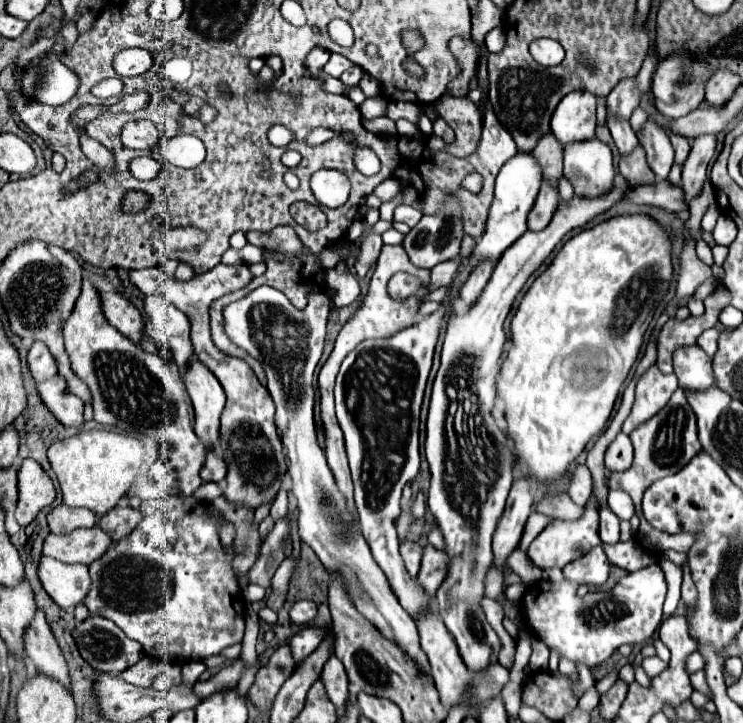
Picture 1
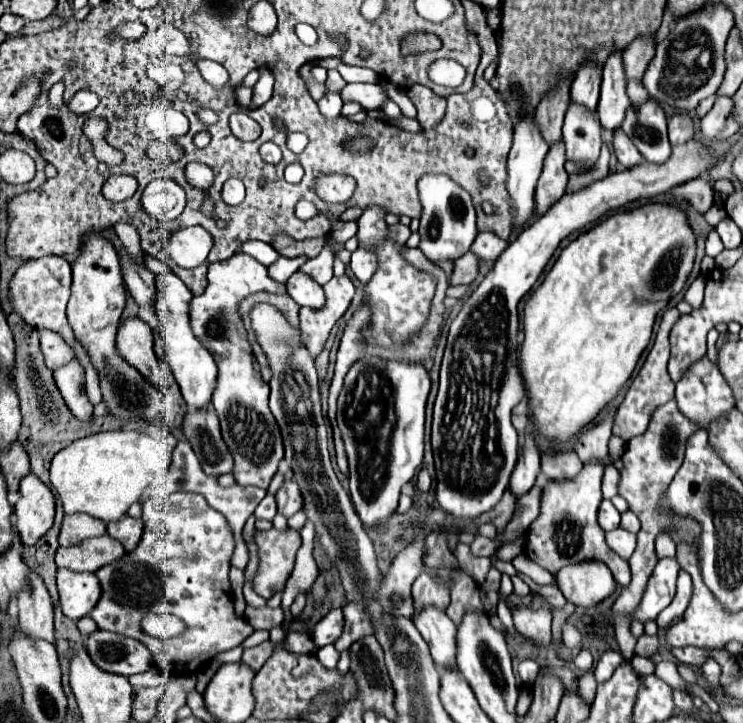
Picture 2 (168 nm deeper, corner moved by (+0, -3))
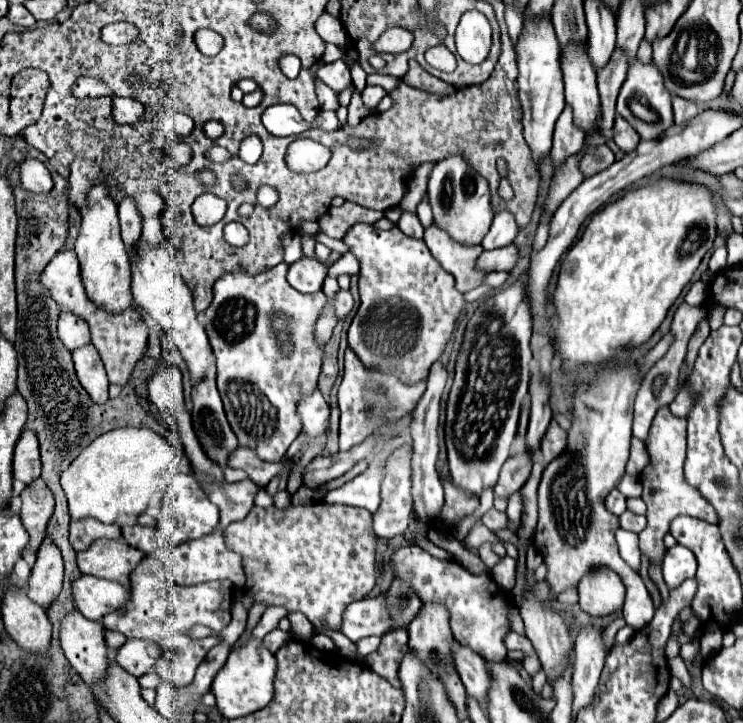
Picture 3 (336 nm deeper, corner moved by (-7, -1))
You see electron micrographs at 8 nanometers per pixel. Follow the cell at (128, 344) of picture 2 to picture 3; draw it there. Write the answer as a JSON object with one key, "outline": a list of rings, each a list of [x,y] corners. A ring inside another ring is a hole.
{"outline":[[[161,360],[161,362],[155,366],[155,372],[153,372],[153,374],[149,376],[149,380],[147,380],[147,392],[149,392],[149,400],[151,400],[151,402],[157,406],[157,410],[161,412],[161,418],[165,420],[167,428],[169,428],[171,432],[175,432],[175,434],[181,438],[181,442],[183,442],[183,446],[185,446],[185,456],[191,460],[193,468],[199,470],[199,472],[207,472],[209,476],[221,478],[221,476],[223,476],[221,468],[215,466],[215,464],[211,464],[209,458],[205,458],[205,452],[201,452],[201,446],[197,444],[197,436],[193,436],[191,416],[189,416],[189,412],[187,412],[187,408],[185,408],[185,402],[183,402],[181,372],[179,372],[175,366],[169,366],[167,362]]]}

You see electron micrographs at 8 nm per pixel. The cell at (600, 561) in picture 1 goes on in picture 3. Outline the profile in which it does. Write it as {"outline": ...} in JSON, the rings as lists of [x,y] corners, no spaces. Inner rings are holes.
{"outline":[[[591,568],[577,584],[579,606],[591,616],[607,616],[623,606],[625,586],[611,568]]]}

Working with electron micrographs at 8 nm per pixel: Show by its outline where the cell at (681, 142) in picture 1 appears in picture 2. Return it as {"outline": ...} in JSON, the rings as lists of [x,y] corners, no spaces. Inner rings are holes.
{"outline":[[[674,114],[668,120],[668,136],[670,136],[670,144],[678,146],[688,142],[694,136],[694,120],[688,114]]]}

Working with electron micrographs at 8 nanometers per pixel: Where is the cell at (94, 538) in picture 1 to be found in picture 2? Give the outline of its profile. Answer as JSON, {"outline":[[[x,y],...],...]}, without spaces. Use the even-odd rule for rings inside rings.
{"outline":[[[104,534],[98,538],[88,538],[70,548],[60,546],[56,552],[56,564],[58,568],[68,568],[74,572],[96,572],[102,566],[122,558],[124,554],[124,546]]]}

